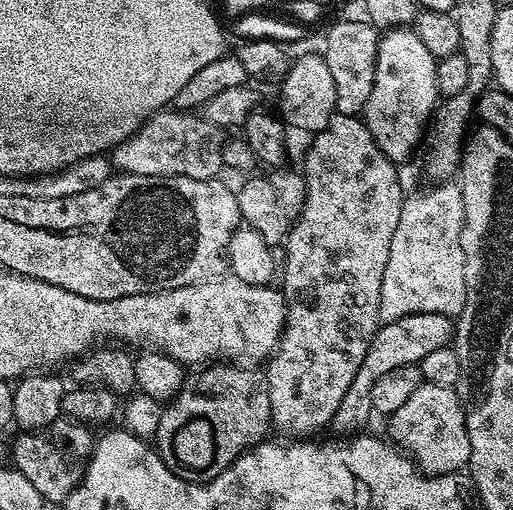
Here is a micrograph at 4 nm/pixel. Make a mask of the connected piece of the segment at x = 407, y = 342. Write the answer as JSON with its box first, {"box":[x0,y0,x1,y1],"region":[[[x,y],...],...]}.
{"box":[329,312,455,439],"region":[[[421,312],[397,318],[389,323],[378,326],[375,337],[372,338],[371,345],[368,346],[366,356],[359,367],[355,378],[351,381],[351,386],[343,395],[343,400],[339,403],[339,409],[332,417],[329,429],[337,437],[347,439],[360,434],[370,417],[373,417],[372,388],[376,380],[381,378],[383,373],[393,371],[402,366],[416,366],[421,359],[432,353],[434,349],[443,349],[450,346],[455,339],[455,323],[452,318],[443,313]]]}

